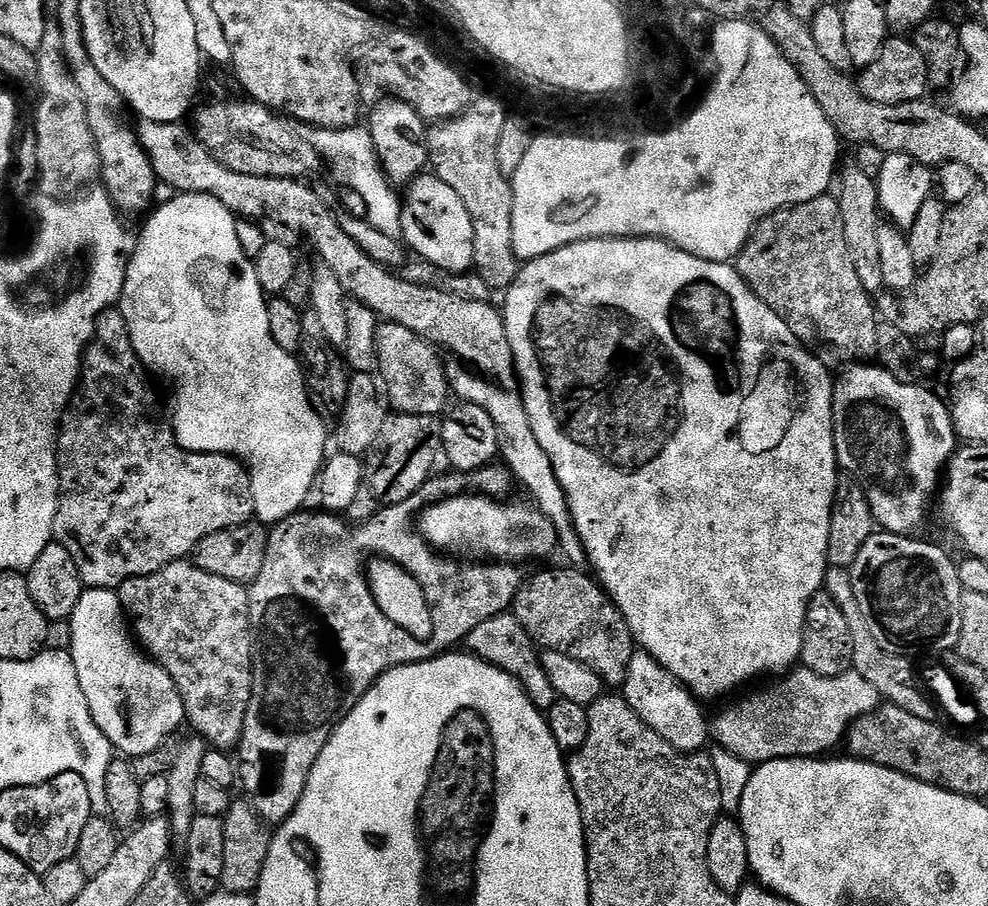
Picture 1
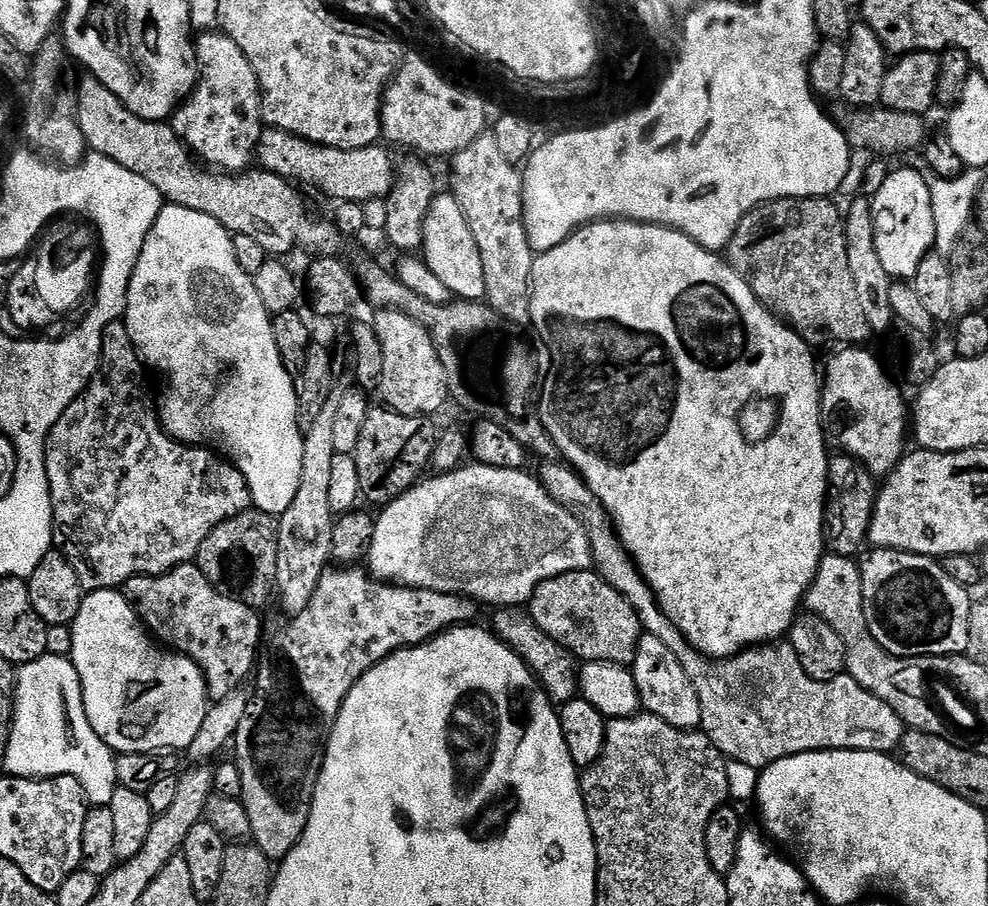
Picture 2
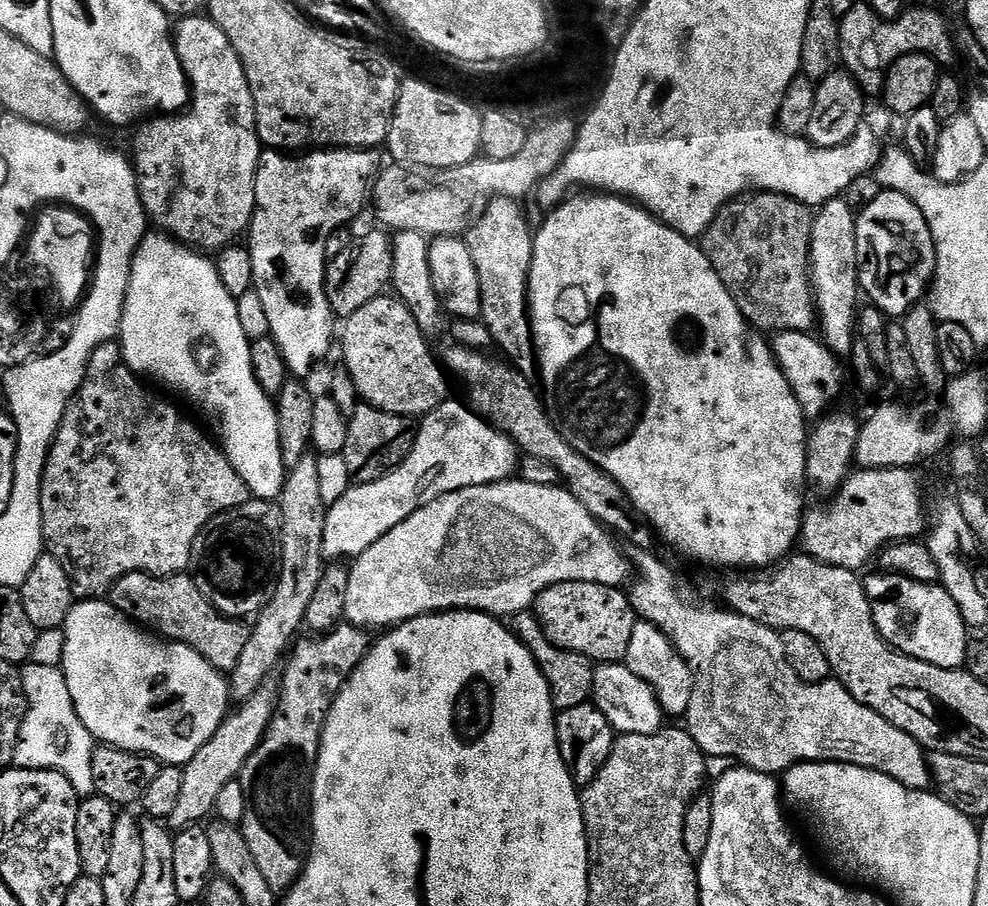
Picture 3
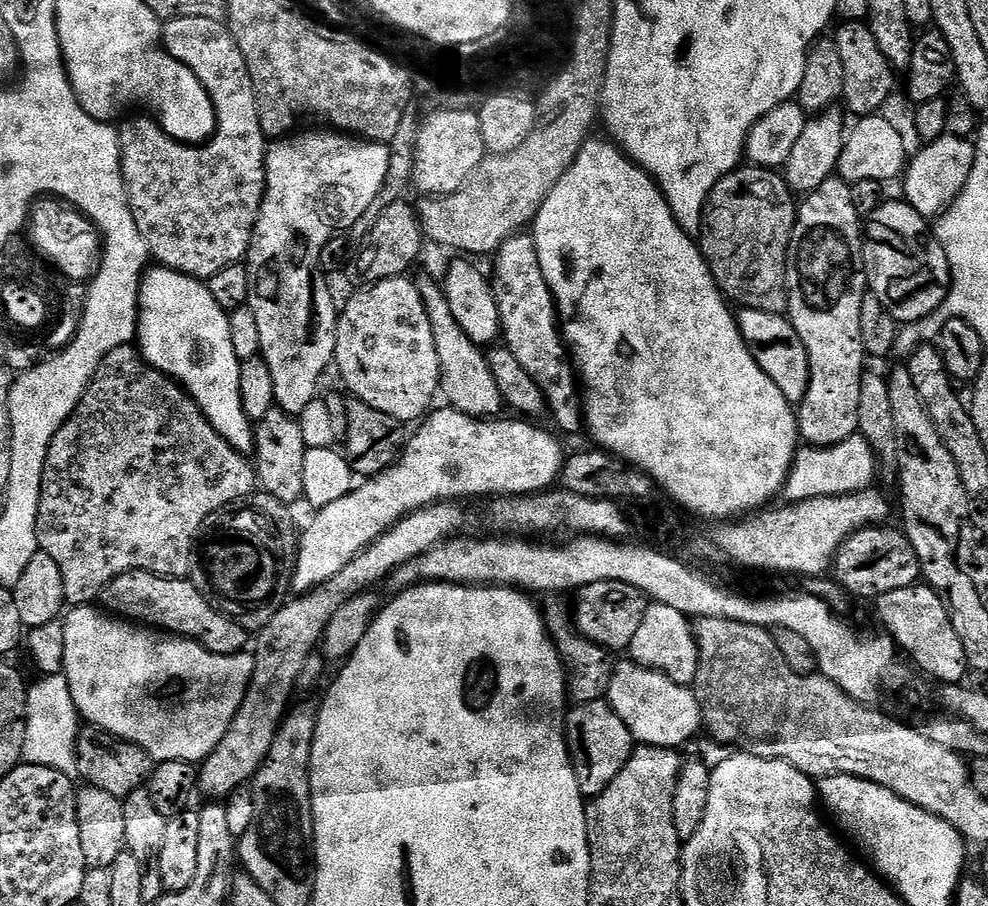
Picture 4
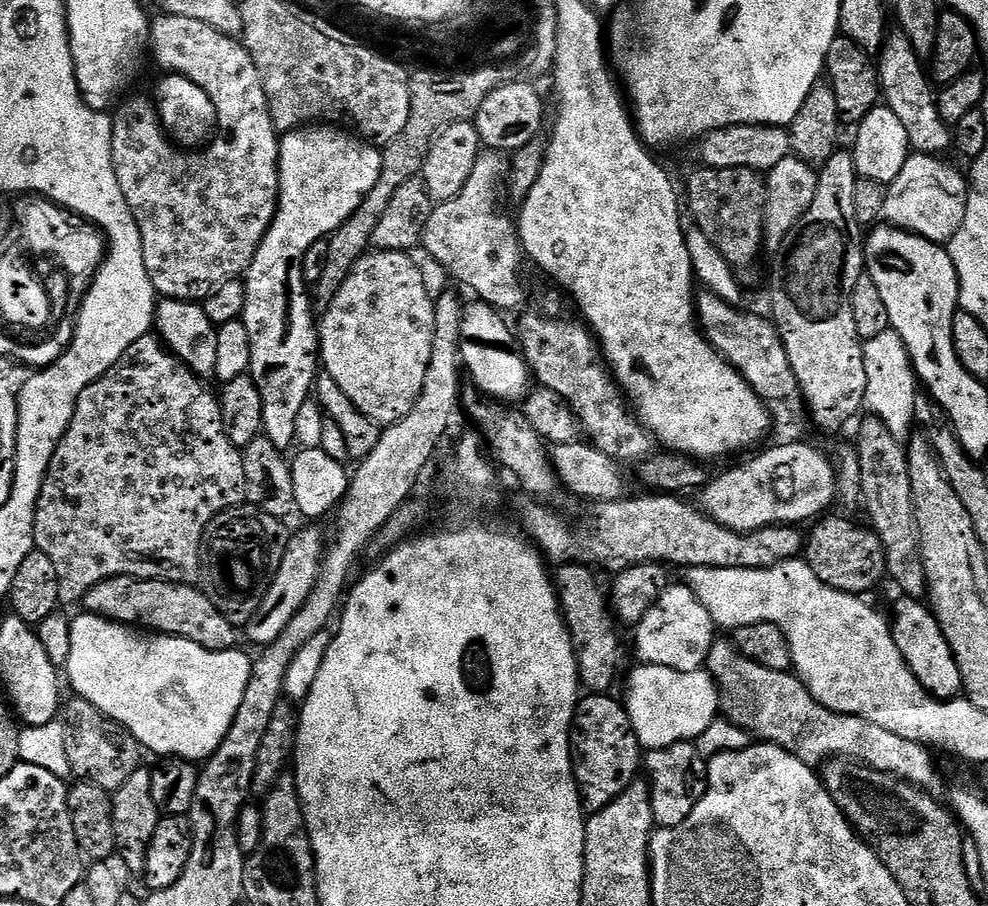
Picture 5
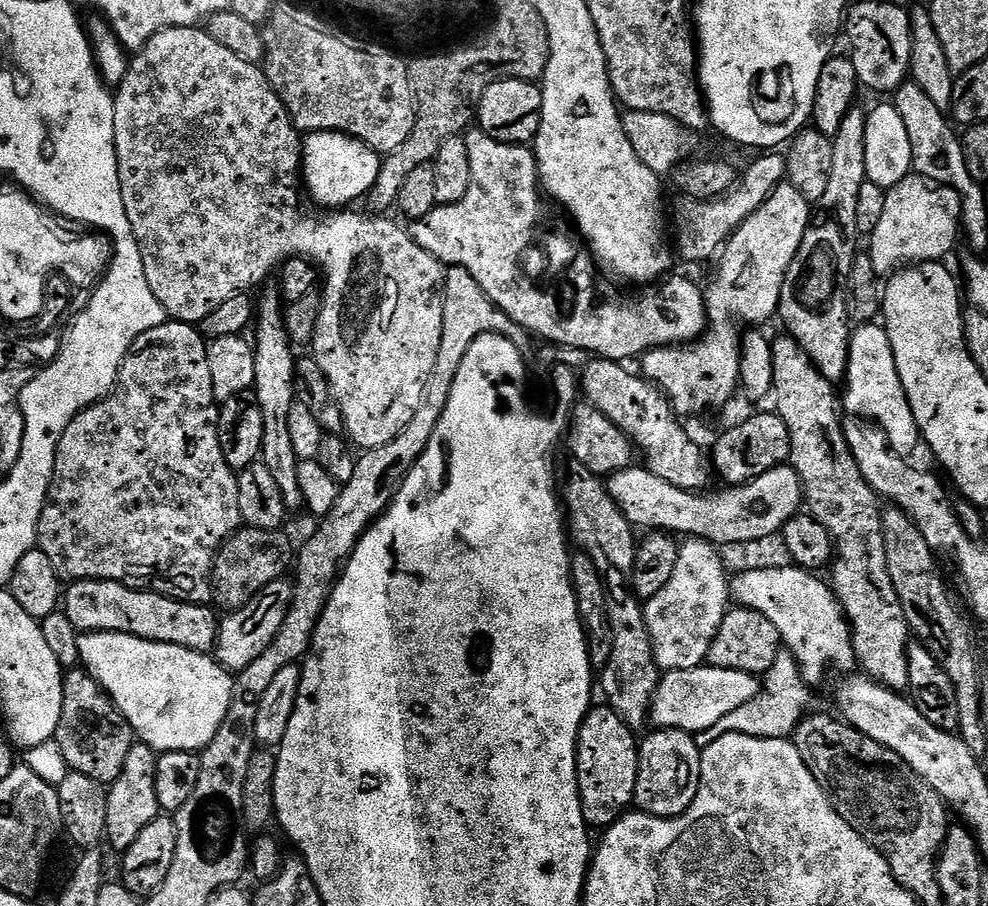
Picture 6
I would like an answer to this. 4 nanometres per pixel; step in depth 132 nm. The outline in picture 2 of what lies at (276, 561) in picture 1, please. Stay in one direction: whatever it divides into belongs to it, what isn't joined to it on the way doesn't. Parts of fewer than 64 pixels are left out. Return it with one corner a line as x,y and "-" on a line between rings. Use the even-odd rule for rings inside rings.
332,566
322,574
318,586
314,590
308,605
295,613
292,620
276,637
272,640
272,645
263,653
258,667
254,672
254,681
256,680
256,693
253,691
250,696
250,703
246,714
242,718
242,726
238,726
234,737
234,749
236,756
234,763
238,766
238,774
242,774
242,794
240,800
246,806
246,814
250,814
250,830
252,831
251,839
254,844
260,848
262,854
271,862
279,862
298,846
302,834
308,825
310,810
312,809
312,795
316,789
316,784
320,781
320,771
324,765
322,753
325,751
328,737
332,734
332,728
336,724
338,714
350,694
350,690
360,679
363,678
370,668
373,668
378,662
382,662
394,652
399,652
402,648
410,648
414,644
423,644
425,640
432,640
440,635
441,632
453,627
464,626
476,616
477,601
467,598
461,598
454,595
448,595
445,592
428,591
425,588
410,588
404,585
389,584
373,578
363,567
360,566
-
413,598
413,600
412,600
-
421,608
428,608
428,617
424,617
-
265,655
265,656
264,656

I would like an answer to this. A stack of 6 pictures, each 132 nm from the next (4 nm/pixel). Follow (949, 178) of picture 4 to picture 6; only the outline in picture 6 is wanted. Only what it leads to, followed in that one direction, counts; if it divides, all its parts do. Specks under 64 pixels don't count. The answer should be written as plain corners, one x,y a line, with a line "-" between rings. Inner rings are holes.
909,174
906,178
902,178
902,182
898,182
893,188
887,189
885,200
886,206
883,207
882,218
879,219
877,228
870,235
870,241
872,241
870,255
877,277
887,277
905,266
943,261
944,255
955,246
956,236
958,240
962,232
962,201
960,195
953,188
946,188
942,184
933,184
925,176

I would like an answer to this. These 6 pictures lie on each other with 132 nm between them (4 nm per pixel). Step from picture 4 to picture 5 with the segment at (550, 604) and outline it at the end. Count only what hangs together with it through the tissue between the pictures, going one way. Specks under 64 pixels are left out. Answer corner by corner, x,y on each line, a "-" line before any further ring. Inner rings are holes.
561,564
554,572
556,599
560,602
560,610
568,632
572,635
572,646
576,650
576,667
580,669
580,683
589,693
608,694
616,684
616,675
620,672
620,636
616,633
617,621
610,607
609,597
600,589
600,580
587,564

